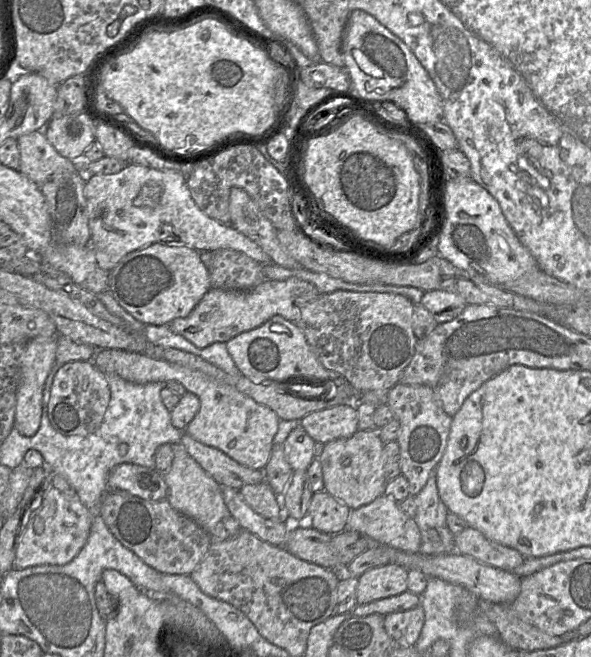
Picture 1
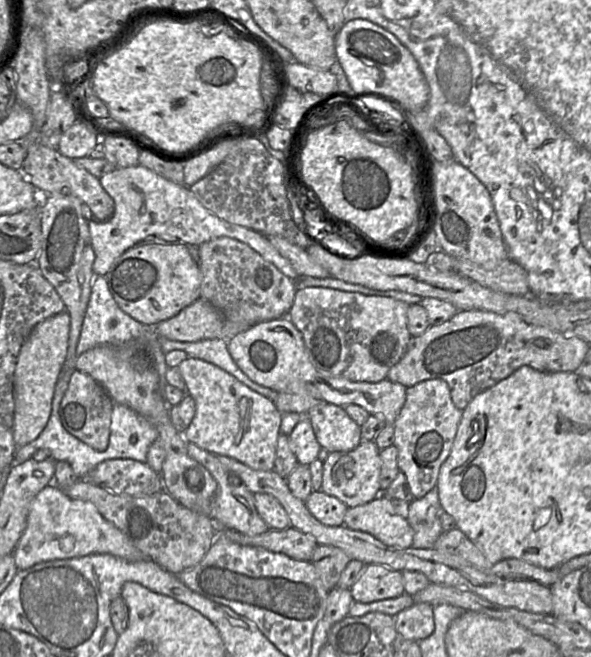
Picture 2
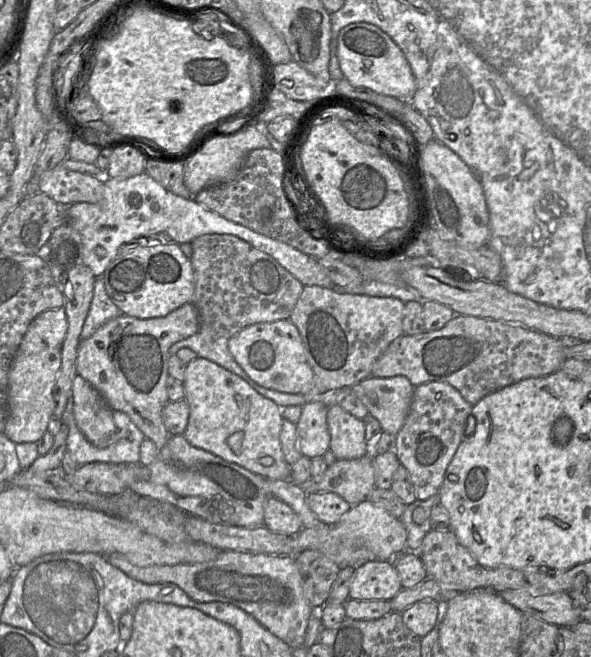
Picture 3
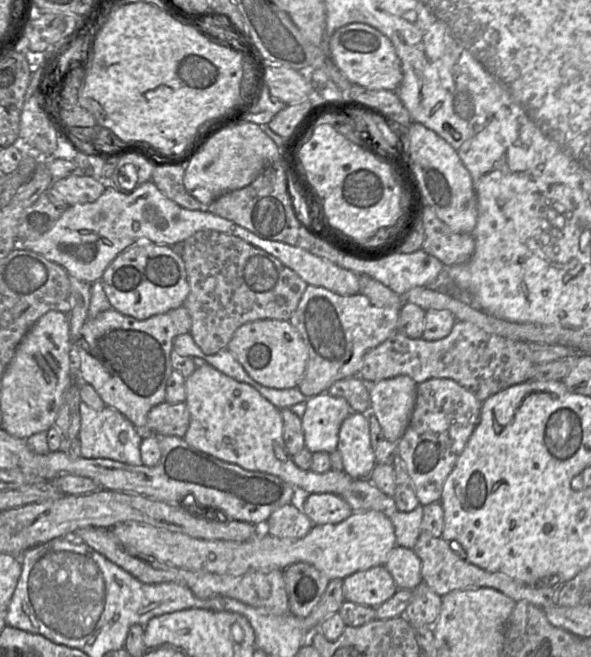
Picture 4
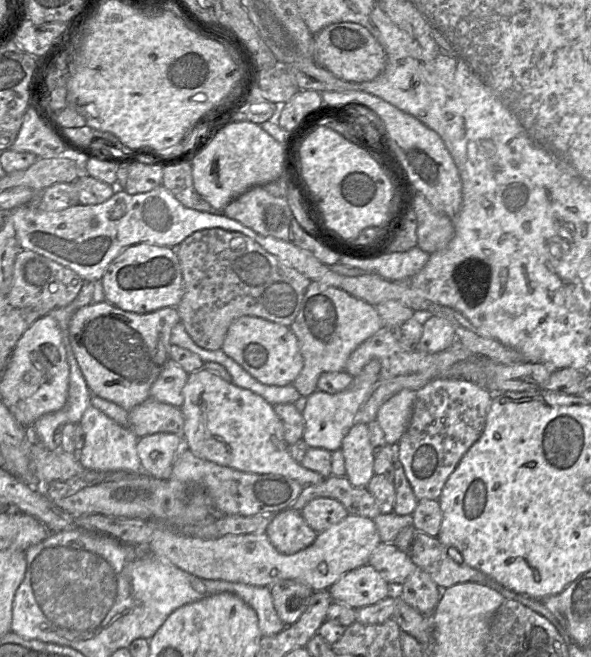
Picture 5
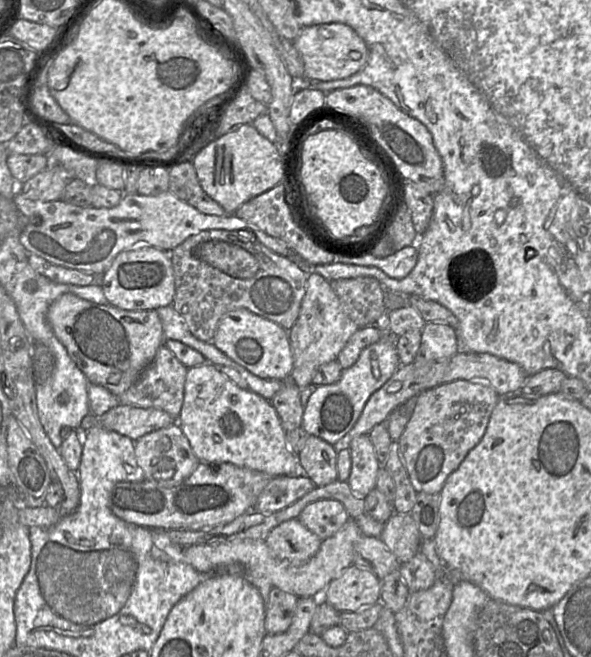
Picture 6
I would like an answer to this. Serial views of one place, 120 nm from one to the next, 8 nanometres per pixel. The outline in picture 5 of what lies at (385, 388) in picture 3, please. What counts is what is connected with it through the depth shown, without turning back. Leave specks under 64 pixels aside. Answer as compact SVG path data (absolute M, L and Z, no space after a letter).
M403 389L380 407L376 420L385 433L388 445L401 440L410 422L415 401L416 391Z

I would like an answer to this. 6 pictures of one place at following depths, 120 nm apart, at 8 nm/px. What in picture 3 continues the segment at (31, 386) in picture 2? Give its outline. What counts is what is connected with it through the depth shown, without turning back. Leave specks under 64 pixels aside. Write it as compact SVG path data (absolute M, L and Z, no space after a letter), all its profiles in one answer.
M63 308L46 310L28 326L8 372L8 416L4 434L15 444L36 443L53 418L53 387L61 367L61 352L68 329Z

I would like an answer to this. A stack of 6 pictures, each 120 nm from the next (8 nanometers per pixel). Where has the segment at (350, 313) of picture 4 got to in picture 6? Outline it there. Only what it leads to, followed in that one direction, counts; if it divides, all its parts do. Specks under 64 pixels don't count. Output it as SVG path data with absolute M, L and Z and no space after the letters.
M318 273L309 274L298 319L288 331L294 362L290 379L299 388L312 384L317 369L325 363L337 360L339 353L357 330L359 327L344 312L331 283Z

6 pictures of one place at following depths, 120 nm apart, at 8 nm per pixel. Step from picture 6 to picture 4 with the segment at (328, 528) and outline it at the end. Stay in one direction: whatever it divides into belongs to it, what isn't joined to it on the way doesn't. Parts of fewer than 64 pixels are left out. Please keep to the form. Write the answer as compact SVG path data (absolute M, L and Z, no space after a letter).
M315 493L301 496L298 504L313 525L337 524L354 512L349 503L340 495Z

